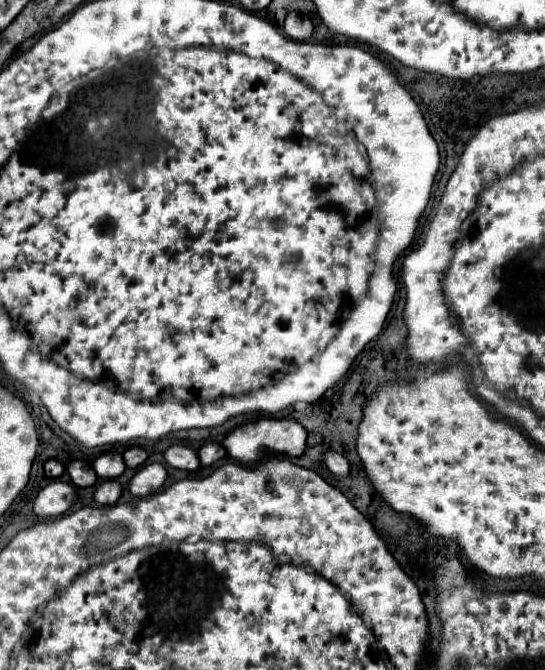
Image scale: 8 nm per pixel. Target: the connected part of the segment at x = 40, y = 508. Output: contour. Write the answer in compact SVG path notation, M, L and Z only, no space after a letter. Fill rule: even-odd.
M52 480L42 488L34 500L34 514L38 518L58 518L62 516L76 500L76 490L72 484Z

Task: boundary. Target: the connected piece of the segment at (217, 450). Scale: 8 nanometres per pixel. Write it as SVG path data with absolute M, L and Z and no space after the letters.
M204 444L200 450L198 450L198 458L202 462L202 466L212 466L216 464L218 460L222 460L226 456L226 450L220 446L220 444Z

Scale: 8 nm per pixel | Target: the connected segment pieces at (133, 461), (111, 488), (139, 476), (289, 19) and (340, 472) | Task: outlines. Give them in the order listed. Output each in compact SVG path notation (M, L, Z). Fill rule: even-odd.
M138 446L128 448L128 450L124 452L124 464L126 464L126 468L138 468L138 466L142 466L142 464L146 462L146 458L148 458L146 450L142 450L142 448L138 448Z
M106 480L102 482L96 492L94 492L94 500L100 504L100 506L112 506L118 502L122 494L122 486L116 482L116 480Z
M152 462L152 464L146 464L142 466L134 478L130 480L128 484L128 492L132 496L138 496L138 498L144 498L144 496L150 496L150 494L156 494L166 482L166 468L164 464L158 464L158 462Z
M288 12L284 21L284 34L292 40L308 40L312 36L312 20L300 12Z
M328 452L326 458L324 458L324 462L326 462L328 470L330 470L332 474L336 474L336 476L348 476L348 474L350 474L350 464L348 464L348 460L346 460L344 456L338 456L336 452Z

